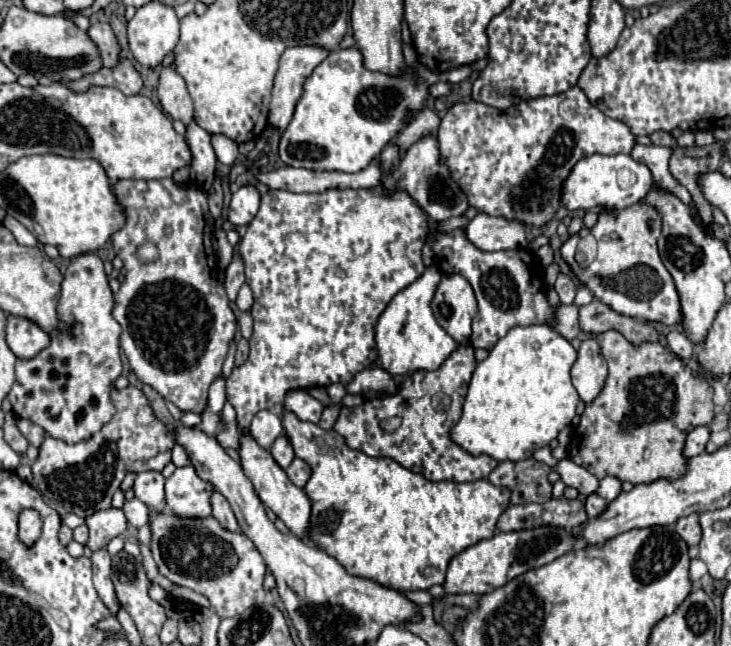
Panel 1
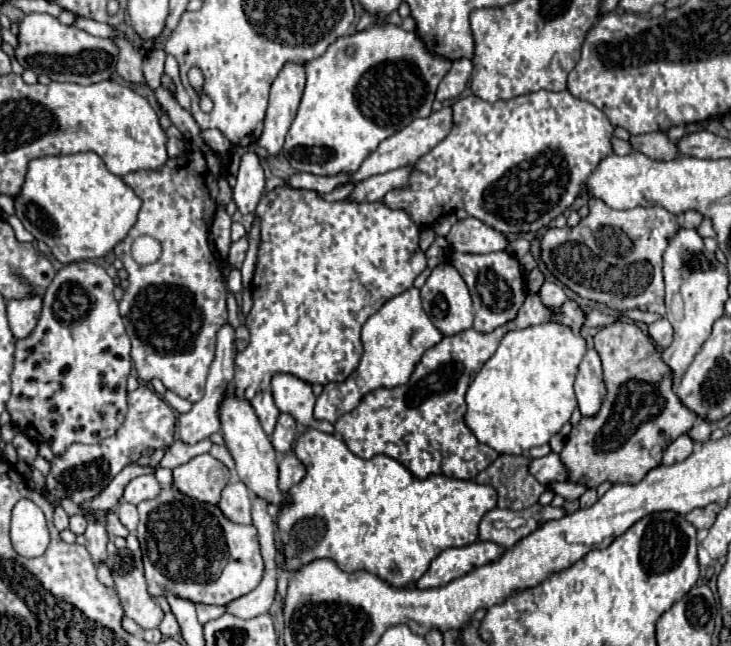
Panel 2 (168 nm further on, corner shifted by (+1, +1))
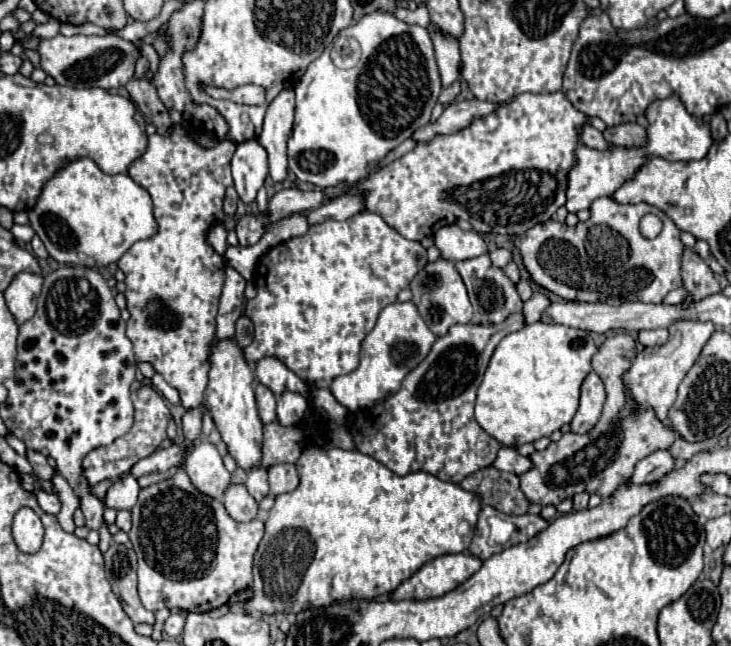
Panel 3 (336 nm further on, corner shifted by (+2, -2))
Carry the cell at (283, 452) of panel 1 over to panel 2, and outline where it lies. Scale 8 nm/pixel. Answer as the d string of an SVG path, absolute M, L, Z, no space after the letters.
M281 414L275 426L275 432L271 436L271 444L279 454L285 454L291 450L297 436L297 422L291 414Z

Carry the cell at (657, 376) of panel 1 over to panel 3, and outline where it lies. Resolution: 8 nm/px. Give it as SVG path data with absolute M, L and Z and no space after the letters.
M616 333L600 345L592 357L592 369L600 375L608 393L602 417L592 431L584 435L564 433L558 443L550 443L548 449L536 451L530 457L534 469L520 475L520 489L532 503L558 505L562 499L582 491L590 495L598 493L606 499L618 485L632 477L632 469L640 459L658 449L668 449L674 443L676 433L670 425L656 421L656 413L632 413L632 397L628 397L628 389L624 389L624 373L632 367L636 353L636 341L628 333Z

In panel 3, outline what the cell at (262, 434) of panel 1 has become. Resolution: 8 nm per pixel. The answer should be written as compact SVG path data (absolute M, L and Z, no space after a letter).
M264 385L256 387L256 405L258 405L258 413L260 413L260 419L264 425L268 425L268 421L276 419L276 397L268 387L264 387Z

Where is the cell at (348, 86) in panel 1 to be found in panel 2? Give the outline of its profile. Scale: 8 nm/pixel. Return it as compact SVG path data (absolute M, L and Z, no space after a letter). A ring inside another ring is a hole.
M373 24L361 32L355 32L355 34L349 34L349 36L341 36L337 38L323 56L311 60L305 64L305 72L307 72L307 82L305 82L305 92L303 92L303 98L301 98L301 104L299 104L299 110L297 110L297 116L295 116L295 122L291 124L289 132L287 132L287 138L285 138L285 146L283 146L283 154L285 158L289 160L289 164L297 170L297 172L309 172L309 174L315 174L315 176L335 176L335 174L353 174L359 170L359 166L363 164L363 160L389 136L397 134L399 130L403 130L405 126L409 126L415 118L427 118L431 114L431 104L435 100L435 90L439 86L439 82L443 80L443 76L449 72L451 68L451 62L447 58L441 58L441 56L435 56L431 54L425 44L421 42L419 34L417 32L405 32L401 26L395 26L395 24ZM347 48L353 48L355 54L353 56L347 56Z

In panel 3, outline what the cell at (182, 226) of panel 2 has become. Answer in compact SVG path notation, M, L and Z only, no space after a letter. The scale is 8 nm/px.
M174 125L172 135L168 137L150 135L146 153L128 169L128 175L140 187L144 187L154 201L154 219L158 223L158 231L148 239L136 241L118 261L118 267L126 275L124 293L130 311L126 335L134 343L136 361L150 363L156 373L176 387L186 409L198 407L204 401L204 391L208 385L210 351L216 339L216 311L224 283L224 257L208 245L208 229L212 227L214 219L224 219L222 201L226 187L232 185L230 159L234 151L236 145L232 141L220 141L216 147L206 149L198 145L182 125Z

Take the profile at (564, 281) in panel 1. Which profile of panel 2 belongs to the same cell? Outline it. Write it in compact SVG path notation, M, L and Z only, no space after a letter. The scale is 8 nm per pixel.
M545 282L539 290L539 298L545 306L561 306L561 302L567 300L567 296L563 294L563 288L557 286L555 282Z

